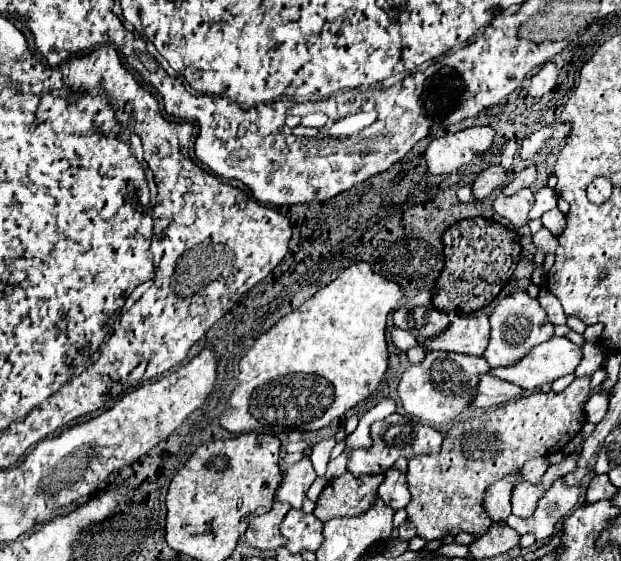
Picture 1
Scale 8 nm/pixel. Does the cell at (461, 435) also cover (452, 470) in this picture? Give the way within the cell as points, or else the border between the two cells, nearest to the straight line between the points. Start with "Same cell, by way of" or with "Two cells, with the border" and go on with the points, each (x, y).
Same cell, by way of (458, 455)

